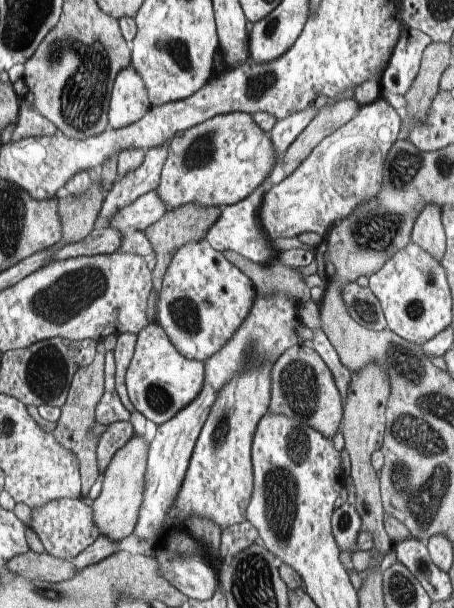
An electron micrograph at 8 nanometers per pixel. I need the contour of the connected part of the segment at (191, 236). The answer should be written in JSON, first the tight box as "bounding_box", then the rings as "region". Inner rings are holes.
{"bounding_box":[145,204,222,296],"region":[[[189,204],[183,205],[183,207],[178,209],[173,209],[173,211],[168,211],[159,221],[147,227],[145,235],[147,235],[149,243],[151,243],[151,247],[153,247],[153,251],[155,252],[155,259],[157,259],[155,269],[152,271],[155,296],[159,294],[159,290],[164,281],[165,272],[168,271],[169,264],[172,263],[172,257],[176,255],[176,252],[188,243],[201,241],[201,239],[205,237],[205,233],[220,219],[221,215],[222,212],[219,207]]]}

